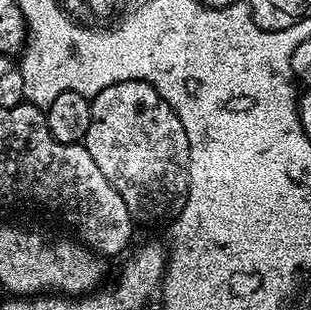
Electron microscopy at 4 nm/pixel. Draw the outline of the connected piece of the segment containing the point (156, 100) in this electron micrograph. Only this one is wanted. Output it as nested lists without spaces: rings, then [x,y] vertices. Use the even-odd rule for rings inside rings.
[[[142,80],[115,82],[89,101],[91,122],[83,141],[103,178],[127,202],[134,221],[172,221],[189,193],[189,139],[179,114]]]

